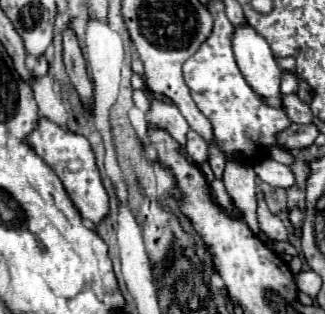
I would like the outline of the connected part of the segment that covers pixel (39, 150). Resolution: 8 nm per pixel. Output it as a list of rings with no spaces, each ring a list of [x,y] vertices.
[[[40,119],[38,127],[28,135],[28,143],[36,151],[36,155],[42,157],[46,161],[46,165],[52,167],[52,171],[60,177],[66,193],[70,195],[70,199],[72,199],[74,207],[78,209],[78,213],[82,215],[82,219],[98,225],[102,219],[108,217],[108,213],[110,213],[108,193],[102,185],[100,173],[96,167],[96,159],[94,159],[94,151],[82,135],[62,129],[60,125],[52,123],[48,119]]]

